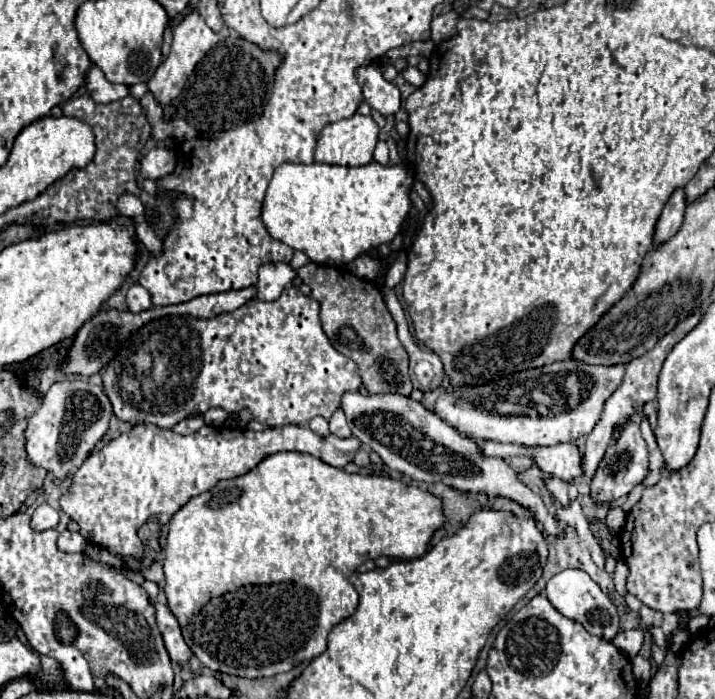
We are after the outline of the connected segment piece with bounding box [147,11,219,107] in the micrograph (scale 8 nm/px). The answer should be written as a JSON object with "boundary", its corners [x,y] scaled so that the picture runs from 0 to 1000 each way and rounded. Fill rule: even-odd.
{"boundary":[[[273,16],[264,19],[242,44],[242,64],[239,64],[239,73],[234,79],[234,84],[220,96],[217,107],[208,113],[206,124],[208,130],[217,136],[220,147],[225,153],[234,153],[245,139],[250,139],[256,122],[262,119],[262,110],[270,104],[273,93],[281,87],[281,82],[306,59],[306,50],[298,47],[287,30],[281,27],[281,21],[276,21]]]}

